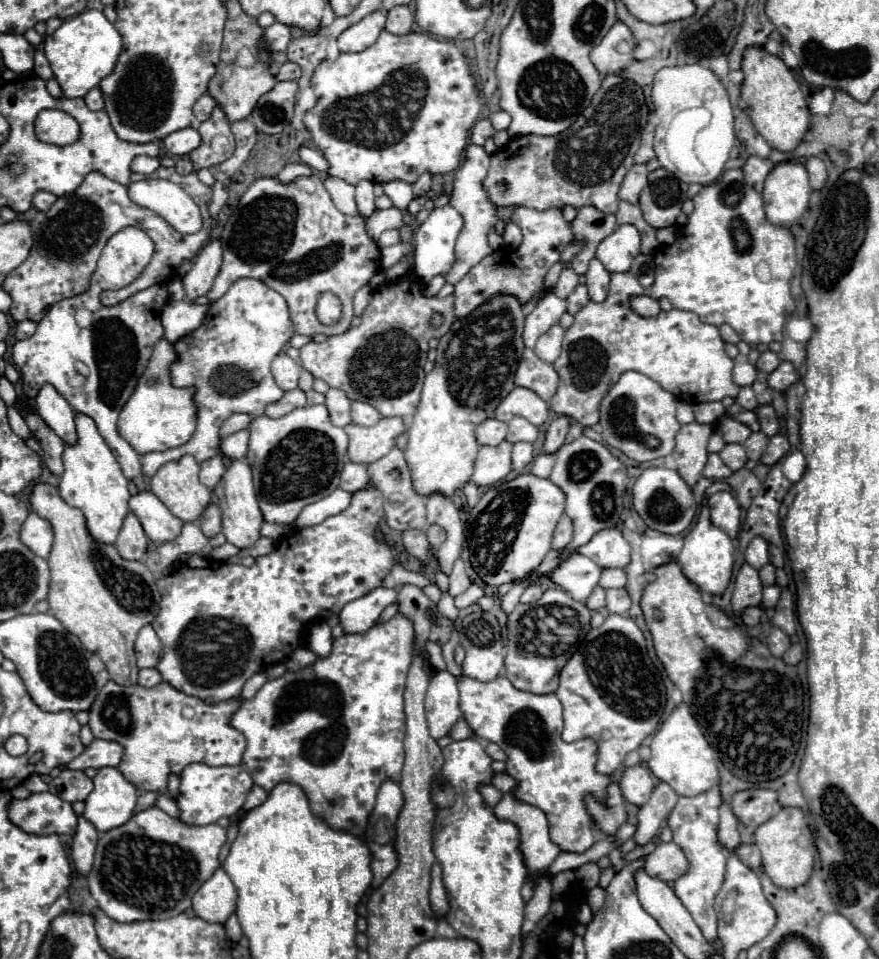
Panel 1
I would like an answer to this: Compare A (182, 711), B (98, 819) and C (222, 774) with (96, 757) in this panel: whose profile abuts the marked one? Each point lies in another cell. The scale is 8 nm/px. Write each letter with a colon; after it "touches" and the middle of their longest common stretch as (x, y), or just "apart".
A: touches (114, 741)
B: touches (108, 765)
C: apart

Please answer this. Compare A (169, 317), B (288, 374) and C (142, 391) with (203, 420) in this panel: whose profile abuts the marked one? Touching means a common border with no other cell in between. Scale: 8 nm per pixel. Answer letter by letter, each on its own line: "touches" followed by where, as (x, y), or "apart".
A: touches (194, 329)
B: touches (272, 374)
C: touches (192, 401)

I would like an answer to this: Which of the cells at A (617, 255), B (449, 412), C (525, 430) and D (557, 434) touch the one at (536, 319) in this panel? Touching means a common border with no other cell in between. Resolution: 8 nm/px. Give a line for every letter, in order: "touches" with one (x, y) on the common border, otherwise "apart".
A: apart
B: touches (523, 331)
C: apart
D: apart

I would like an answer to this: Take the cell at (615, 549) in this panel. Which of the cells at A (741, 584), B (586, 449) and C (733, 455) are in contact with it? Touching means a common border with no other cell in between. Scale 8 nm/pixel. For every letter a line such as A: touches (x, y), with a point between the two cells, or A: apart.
A: apart
B: touches (591, 537)
C: apart

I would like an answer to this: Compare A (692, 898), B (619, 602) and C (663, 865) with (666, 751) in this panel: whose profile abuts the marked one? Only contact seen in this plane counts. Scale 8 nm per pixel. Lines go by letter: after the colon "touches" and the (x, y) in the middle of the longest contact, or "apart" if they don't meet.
A: touches (691, 796)
B: apart
C: apart

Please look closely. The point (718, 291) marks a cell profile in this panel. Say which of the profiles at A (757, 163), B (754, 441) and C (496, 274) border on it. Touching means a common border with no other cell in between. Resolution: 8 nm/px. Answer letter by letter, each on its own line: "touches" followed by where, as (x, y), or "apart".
A: touches (748, 183)
B: apart
C: apart

